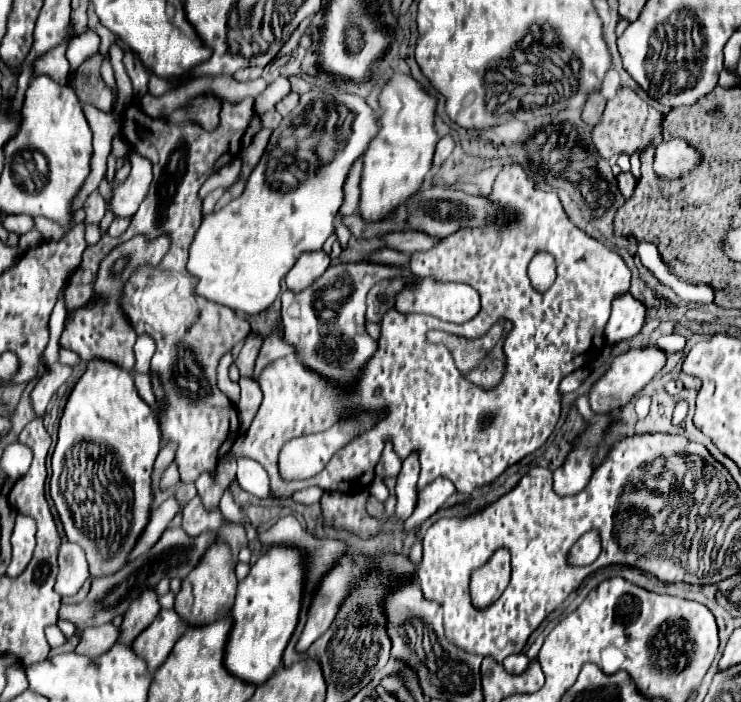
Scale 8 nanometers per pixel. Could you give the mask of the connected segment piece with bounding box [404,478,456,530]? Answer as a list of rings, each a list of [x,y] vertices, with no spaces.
[[[436,478],[432,484],[428,484],[422,492],[420,492],[420,502],[414,510],[414,514],[404,522],[404,528],[416,528],[420,526],[426,518],[430,518],[438,508],[444,506],[444,502],[456,492],[454,484],[450,480],[444,478]]]

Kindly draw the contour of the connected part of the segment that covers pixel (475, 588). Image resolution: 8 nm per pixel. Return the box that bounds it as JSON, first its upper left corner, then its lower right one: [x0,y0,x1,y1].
[470,548,510,608]

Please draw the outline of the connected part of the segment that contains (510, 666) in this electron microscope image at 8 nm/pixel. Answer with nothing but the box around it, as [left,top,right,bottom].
[504,652,530,674]

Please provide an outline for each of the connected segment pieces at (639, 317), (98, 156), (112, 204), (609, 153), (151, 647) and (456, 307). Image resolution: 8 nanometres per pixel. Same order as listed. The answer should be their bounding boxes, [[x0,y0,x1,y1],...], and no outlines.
[[606,294,646,344],[74,106,120,210],[106,150,152,218],[590,88,662,160],[134,610,188,670],[396,278,480,324]]

